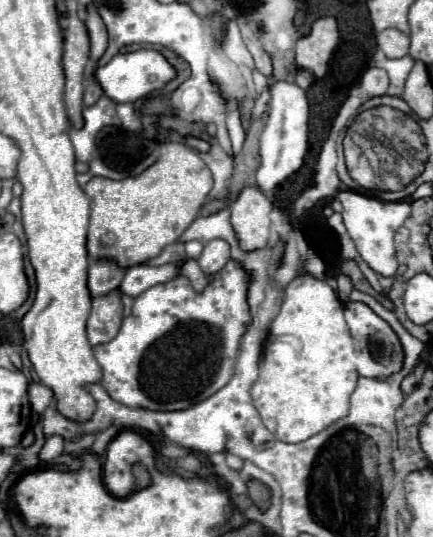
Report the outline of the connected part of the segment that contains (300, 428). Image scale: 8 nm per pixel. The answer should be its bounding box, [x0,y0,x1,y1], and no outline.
[252,274,358,444]

